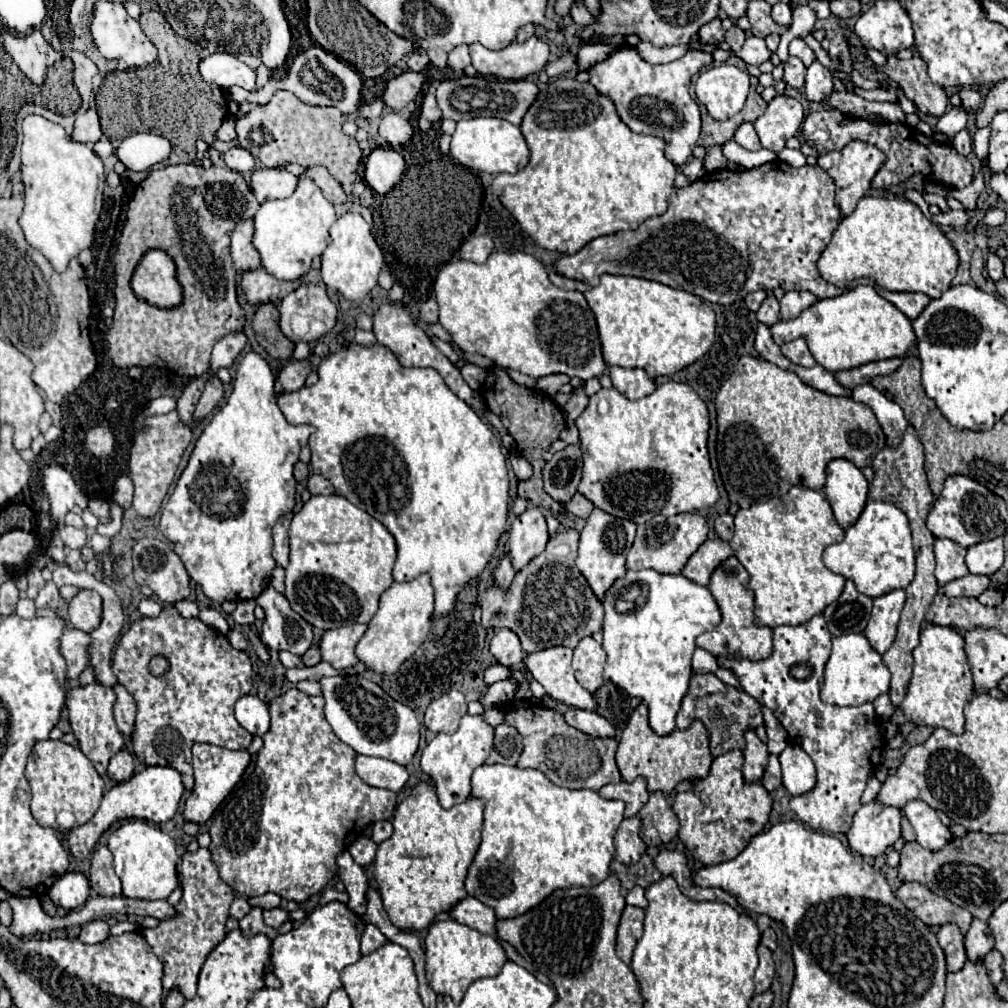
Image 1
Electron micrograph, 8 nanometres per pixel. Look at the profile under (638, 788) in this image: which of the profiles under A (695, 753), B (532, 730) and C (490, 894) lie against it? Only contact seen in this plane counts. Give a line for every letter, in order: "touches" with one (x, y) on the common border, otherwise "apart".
A: touches (636, 778)
B: touches (609, 783)
C: touches (613, 799)

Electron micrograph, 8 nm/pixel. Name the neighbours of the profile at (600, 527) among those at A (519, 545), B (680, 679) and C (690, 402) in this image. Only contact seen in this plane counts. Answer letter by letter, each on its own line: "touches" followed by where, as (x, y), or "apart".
A: apart
B: touches (613, 583)
C: touches (616, 516)

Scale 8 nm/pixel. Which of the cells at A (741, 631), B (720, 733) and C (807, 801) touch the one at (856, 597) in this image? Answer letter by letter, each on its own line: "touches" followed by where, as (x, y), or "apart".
A: apart
B: apart
C: touches (827, 625)

